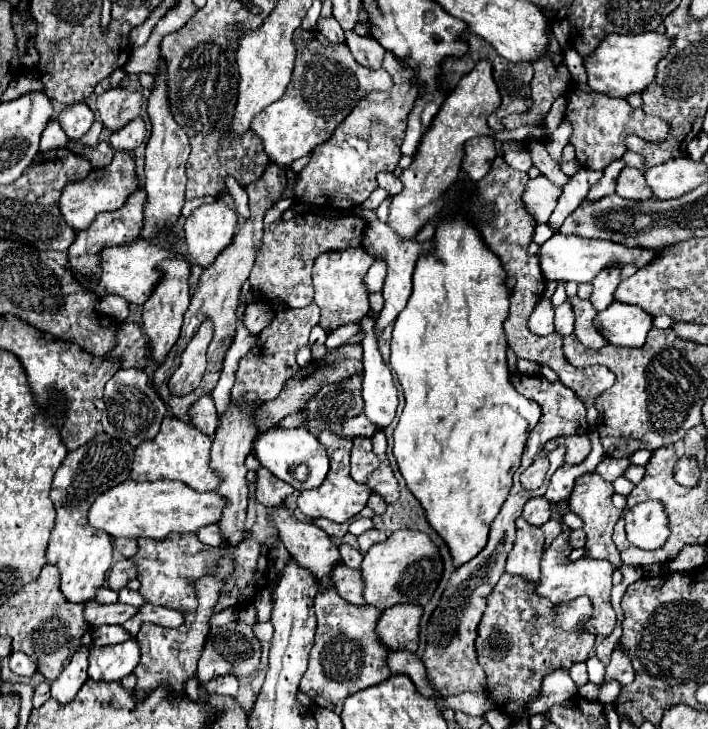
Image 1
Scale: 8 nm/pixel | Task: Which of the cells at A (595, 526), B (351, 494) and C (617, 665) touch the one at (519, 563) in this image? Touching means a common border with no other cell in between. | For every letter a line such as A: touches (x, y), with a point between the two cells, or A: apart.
A: apart
B: apart
C: apart

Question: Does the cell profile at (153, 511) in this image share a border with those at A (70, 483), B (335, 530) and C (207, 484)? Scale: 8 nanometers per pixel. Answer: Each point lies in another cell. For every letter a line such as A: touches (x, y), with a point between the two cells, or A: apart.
A: touches (93, 502)
B: apart
C: touches (175, 480)

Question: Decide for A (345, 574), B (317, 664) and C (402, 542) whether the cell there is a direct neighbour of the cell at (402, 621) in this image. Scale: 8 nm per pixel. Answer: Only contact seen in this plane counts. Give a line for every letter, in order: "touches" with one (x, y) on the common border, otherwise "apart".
A: apart
B: touches (378, 634)
C: touches (402, 603)

